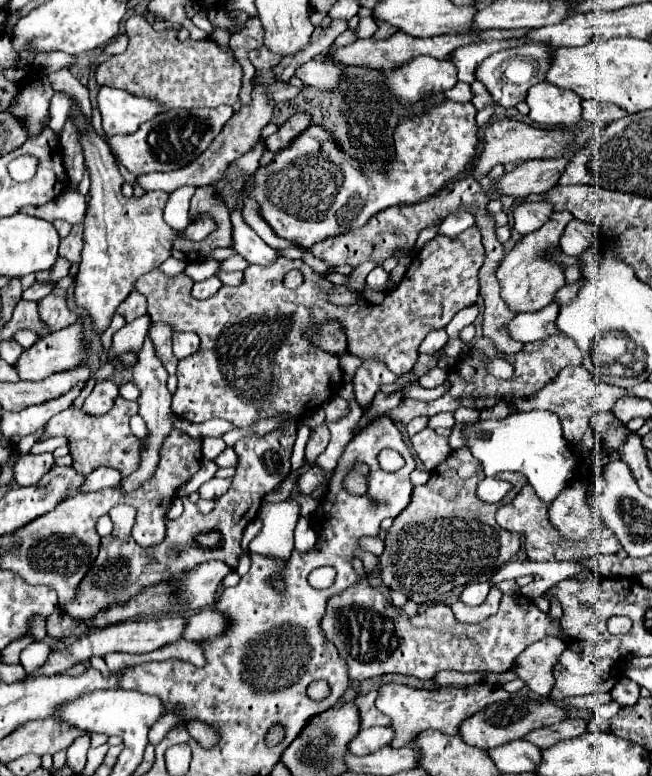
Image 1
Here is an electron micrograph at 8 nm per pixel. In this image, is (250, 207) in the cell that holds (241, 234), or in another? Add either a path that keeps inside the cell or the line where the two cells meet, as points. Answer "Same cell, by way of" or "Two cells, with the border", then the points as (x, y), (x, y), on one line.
Two cells, with the border (241, 208), (244, 222), (268, 246), (279, 251)

